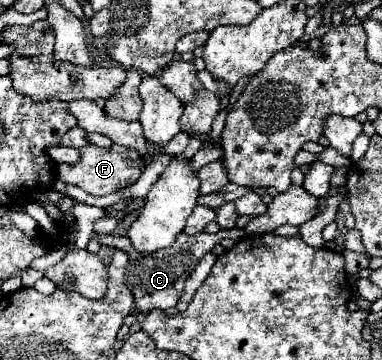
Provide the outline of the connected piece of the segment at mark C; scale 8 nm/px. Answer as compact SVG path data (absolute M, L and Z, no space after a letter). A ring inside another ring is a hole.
M233 227L233 229L221 229L215 235L209 233L199 233L199 235L185 235L179 233L177 241L173 243L173 247L155 251L155 253L137 253L127 237L119 237L119 235L101 235L101 233L93 233L91 239L97 239L101 245L111 245L111 247L119 247L123 251L129 253L129 265L125 271L125 285L129 285L129 289L135 295L135 307L139 313L149 313L153 309L173 309L179 303L179 297L183 295L183 285L187 281L187 277L193 273L193 269L197 267L197 263L201 261L201 257L205 253L209 253L223 237L233 237L233 241L239 241L241 237L245 237L245 229Z

